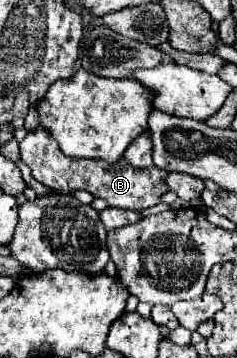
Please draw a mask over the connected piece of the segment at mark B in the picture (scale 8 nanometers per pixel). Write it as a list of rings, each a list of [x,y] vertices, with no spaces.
[[[40,125],[34,131],[30,131],[24,137],[24,141],[20,141],[20,157],[32,169],[32,177],[48,189],[62,193],[84,189],[90,191],[94,197],[104,199],[110,207],[118,209],[142,211],[146,207],[160,203],[160,197],[170,191],[166,185],[168,173],[154,165],[136,169],[130,163],[126,163],[124,157],[118,163],[106,163],[102,159],[70,159],[62,155],[58,143],[50,137],[50,131],[46,131],[46,127]]]

